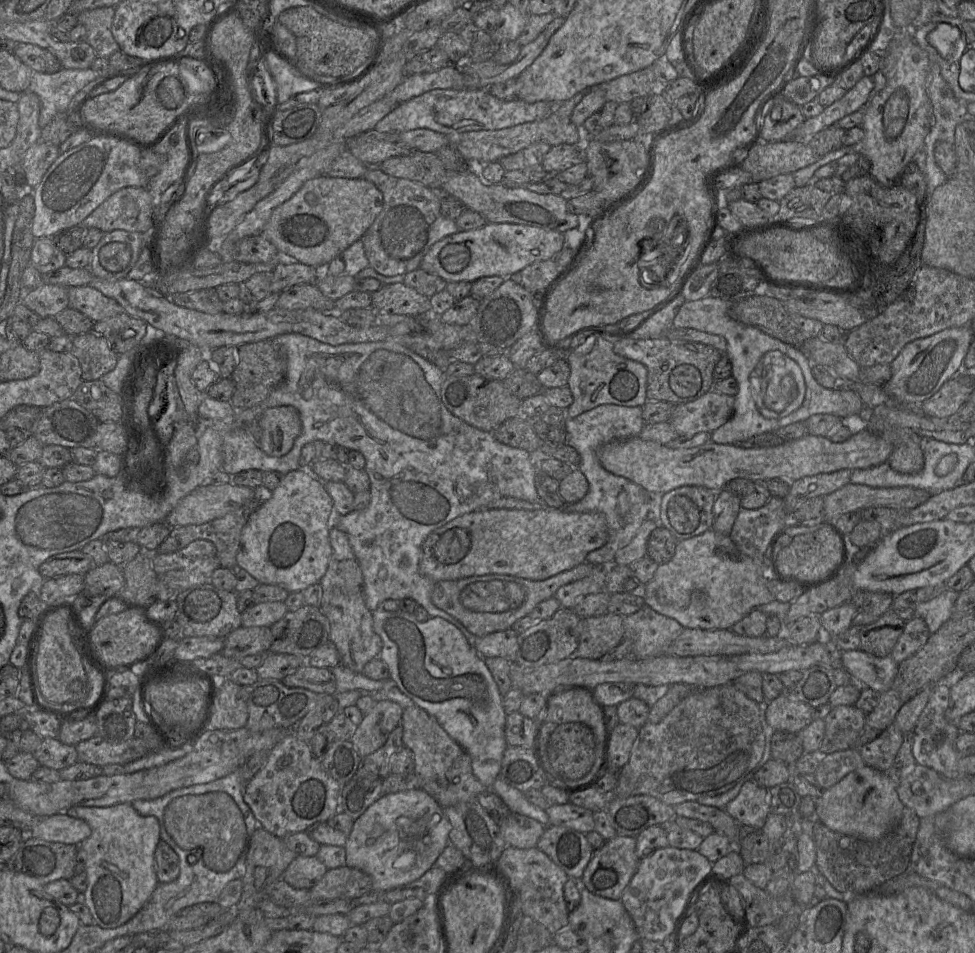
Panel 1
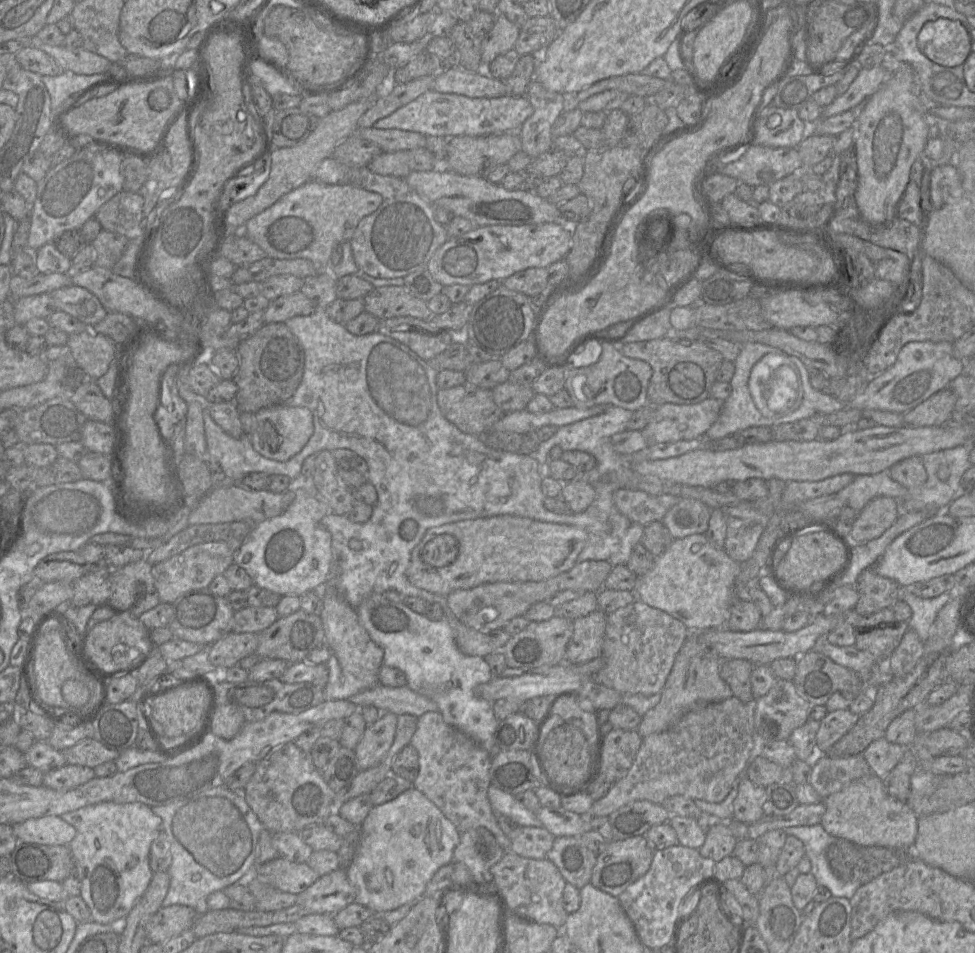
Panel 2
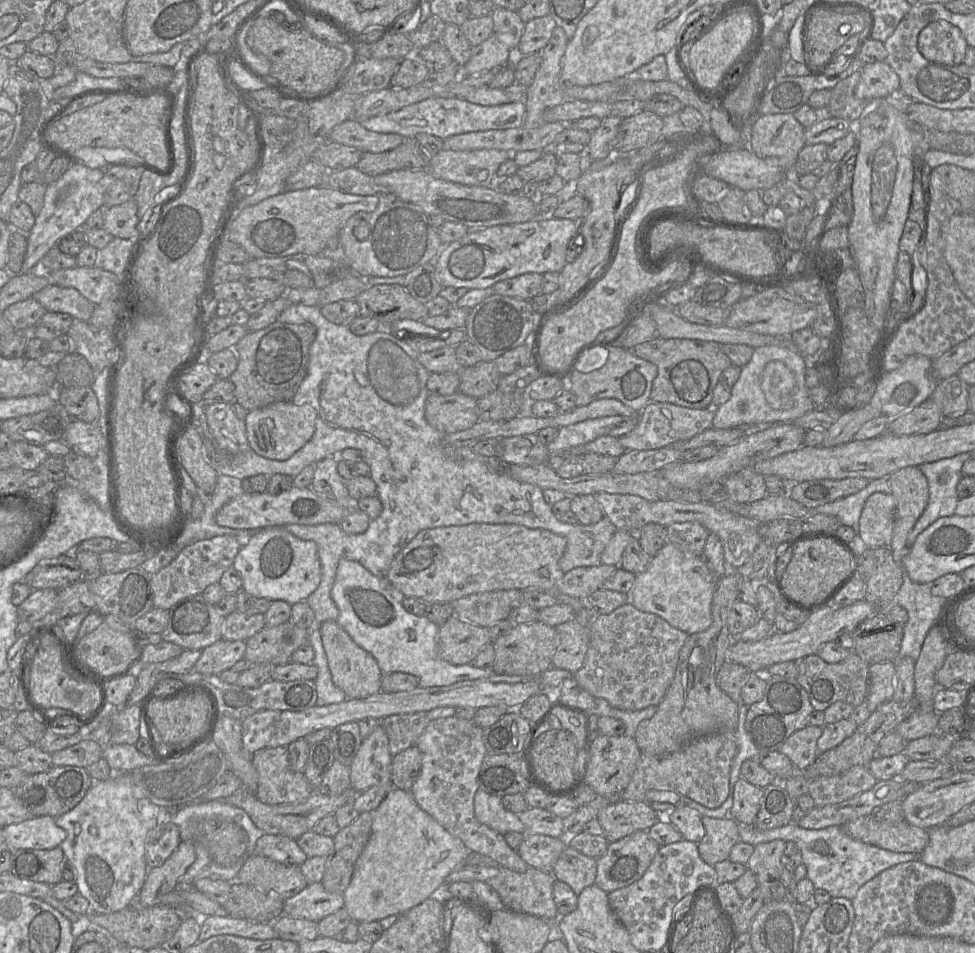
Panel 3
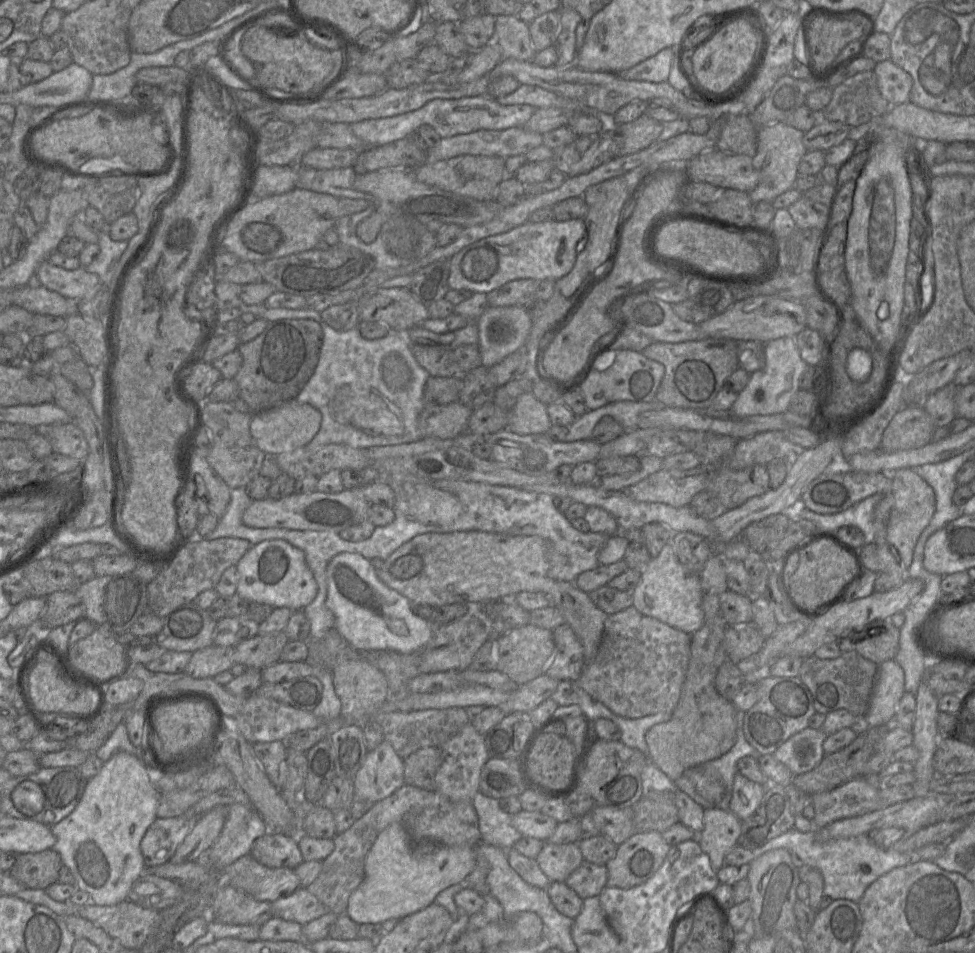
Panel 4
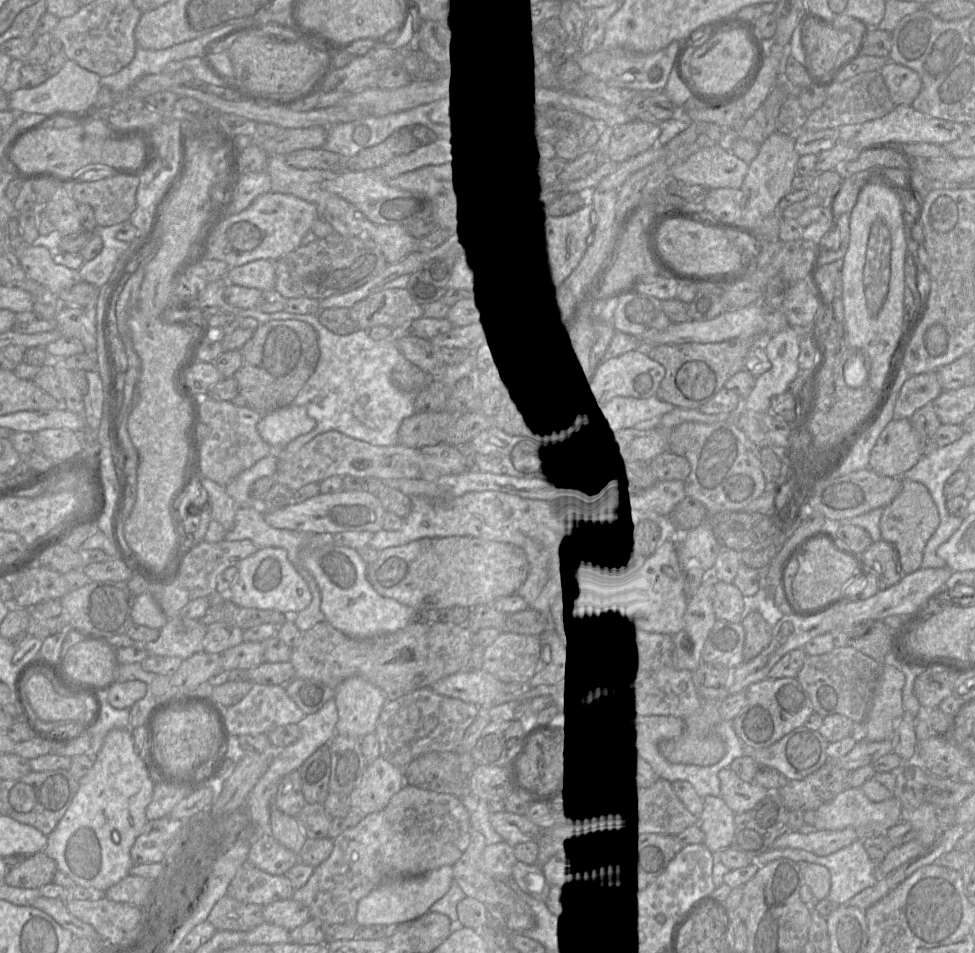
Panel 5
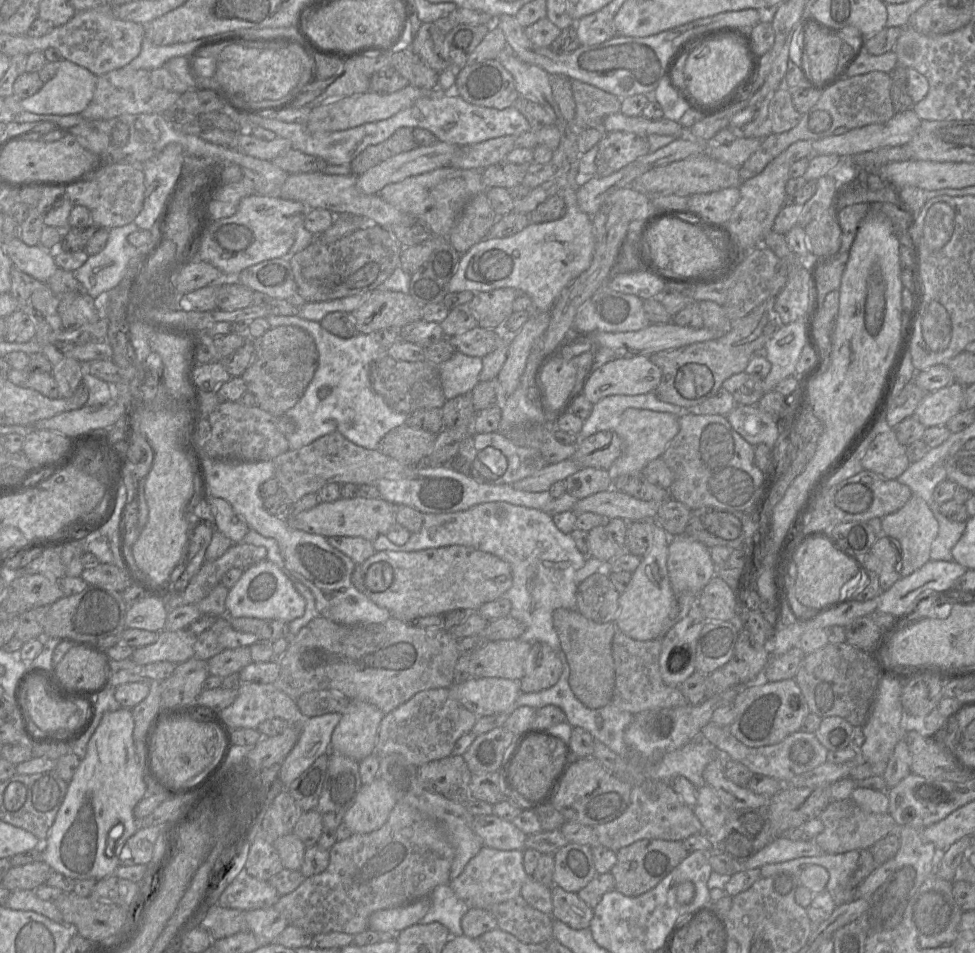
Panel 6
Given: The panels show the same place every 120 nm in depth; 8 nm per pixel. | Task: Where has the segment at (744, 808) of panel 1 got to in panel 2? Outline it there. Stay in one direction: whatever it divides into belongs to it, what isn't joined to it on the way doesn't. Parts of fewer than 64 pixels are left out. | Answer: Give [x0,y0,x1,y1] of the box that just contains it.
[733,778,766,824]

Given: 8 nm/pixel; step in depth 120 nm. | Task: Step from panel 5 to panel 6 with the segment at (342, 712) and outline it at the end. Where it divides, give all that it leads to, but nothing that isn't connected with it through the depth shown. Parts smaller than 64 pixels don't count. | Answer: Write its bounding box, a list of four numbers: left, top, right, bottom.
[330,700,383,763]

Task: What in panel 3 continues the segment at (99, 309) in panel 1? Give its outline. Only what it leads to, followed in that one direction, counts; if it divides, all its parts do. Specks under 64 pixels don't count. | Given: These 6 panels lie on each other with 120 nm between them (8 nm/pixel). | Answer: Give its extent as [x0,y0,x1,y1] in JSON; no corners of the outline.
[32,284,95,321]

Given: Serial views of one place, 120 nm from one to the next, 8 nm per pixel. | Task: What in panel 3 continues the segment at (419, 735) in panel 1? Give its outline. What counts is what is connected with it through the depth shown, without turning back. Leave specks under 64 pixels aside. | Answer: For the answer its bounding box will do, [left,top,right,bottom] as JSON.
[410,716,529,873]

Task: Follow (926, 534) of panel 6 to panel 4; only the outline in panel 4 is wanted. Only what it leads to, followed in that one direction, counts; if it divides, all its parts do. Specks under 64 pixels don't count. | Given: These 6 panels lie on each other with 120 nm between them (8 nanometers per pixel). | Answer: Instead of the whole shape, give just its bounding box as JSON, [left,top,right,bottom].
[885,468,935,571]

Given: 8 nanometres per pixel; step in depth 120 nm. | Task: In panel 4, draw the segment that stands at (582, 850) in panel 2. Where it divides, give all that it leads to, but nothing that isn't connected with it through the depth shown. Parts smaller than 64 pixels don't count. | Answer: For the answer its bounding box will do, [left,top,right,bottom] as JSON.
[565,860,607,899]

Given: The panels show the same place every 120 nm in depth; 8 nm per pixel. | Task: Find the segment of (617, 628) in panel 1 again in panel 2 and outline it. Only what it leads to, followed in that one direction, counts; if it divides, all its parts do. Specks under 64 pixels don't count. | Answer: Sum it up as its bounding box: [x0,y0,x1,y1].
[565,610,607,665]

